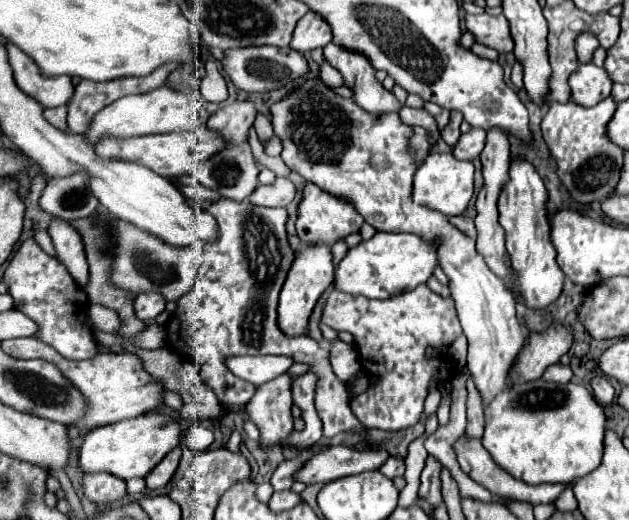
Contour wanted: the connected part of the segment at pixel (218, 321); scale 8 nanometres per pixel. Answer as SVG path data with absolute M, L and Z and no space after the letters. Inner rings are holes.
M218 198L202 206L202 210L216 218L218 240L216 244L204 244L204 262L200 266L198 280L194 288L176 302L176 312L168 322L170 346L180 356L190 356L200 364L206 384L214 388L222 406L246 404L256 390L256 386L246 384L226 368L226 356L286 354L296 362L306 362L320 378L316 390L316 410L324 422L322 438L334 438L336 434L350 430L362 432L364 426L350 410L346 388L332 372L328 352L324 352L318 342L308 336L284 336L276 324L278 294L286 280L288 268L294 262L294 250L290 248L286 234L288 210L260 208L248 200L234 202L226 198Z

